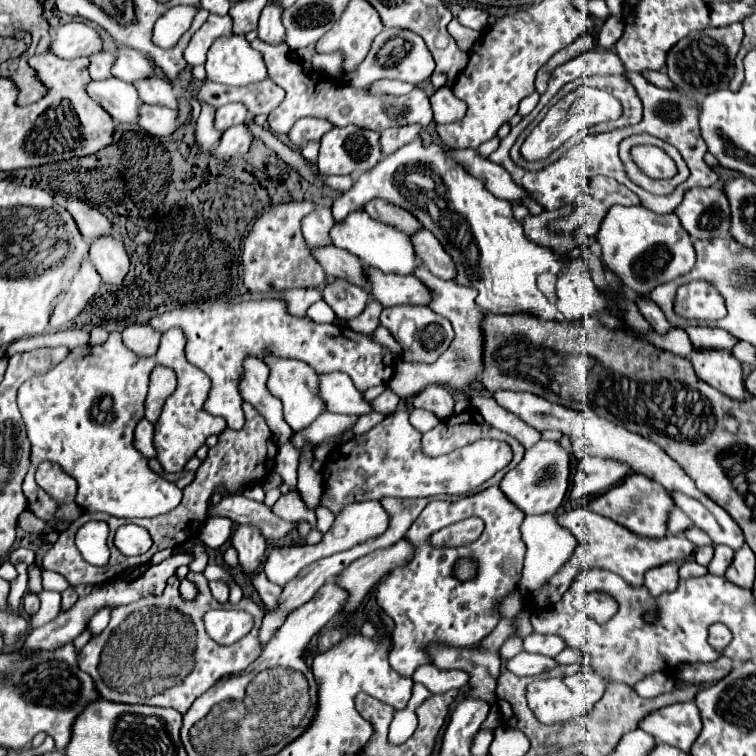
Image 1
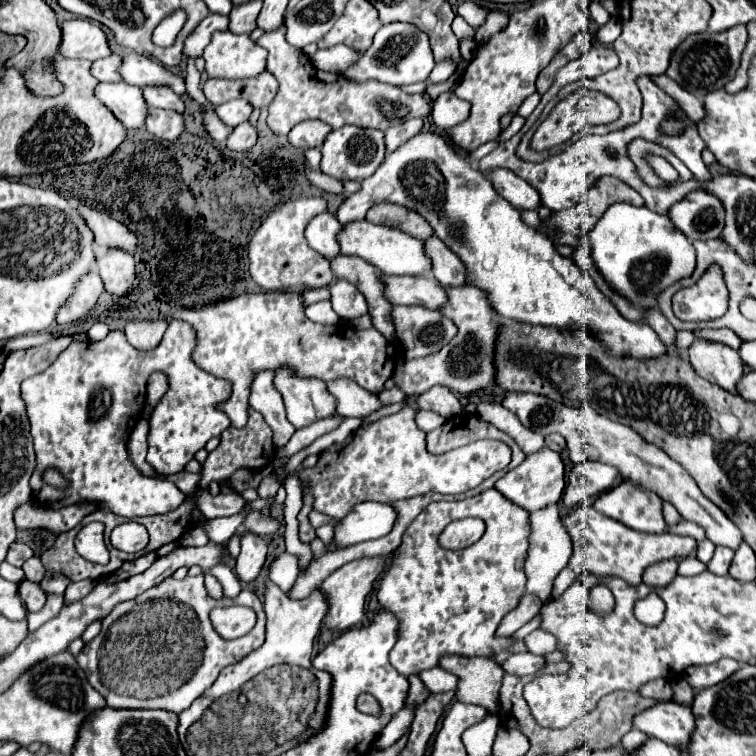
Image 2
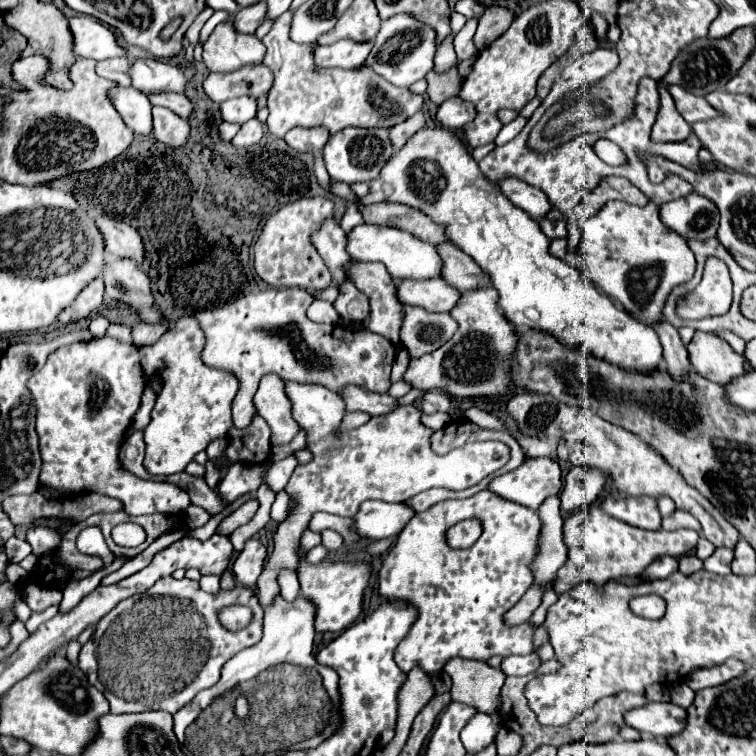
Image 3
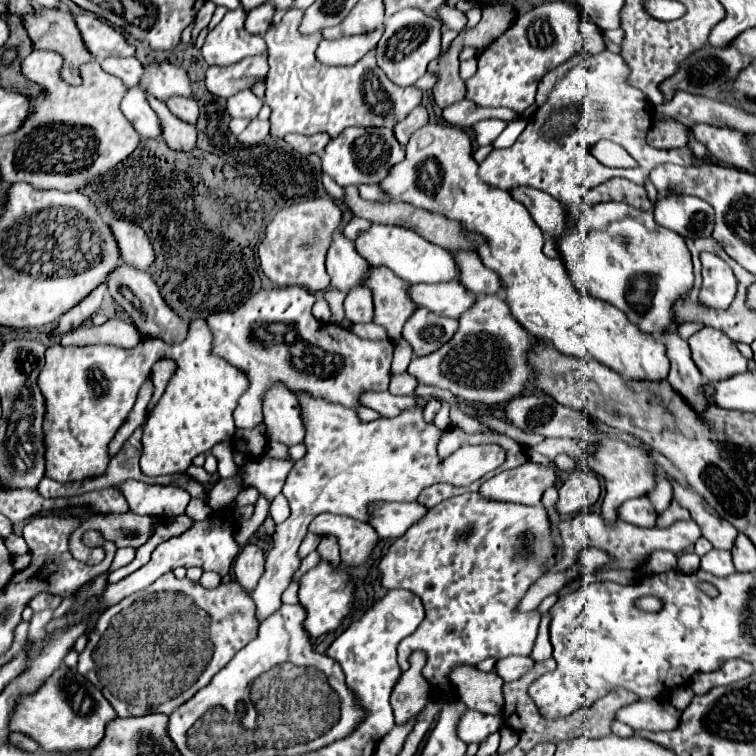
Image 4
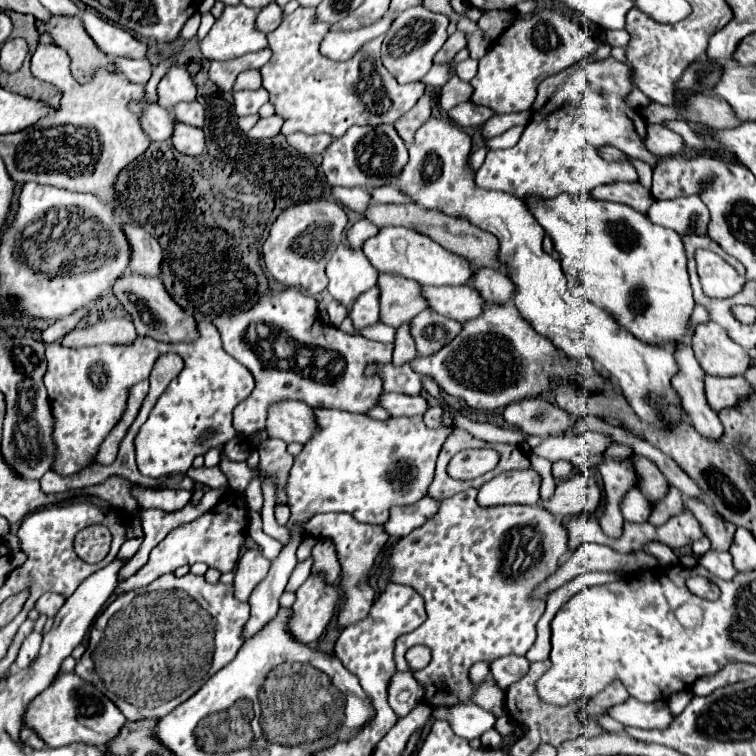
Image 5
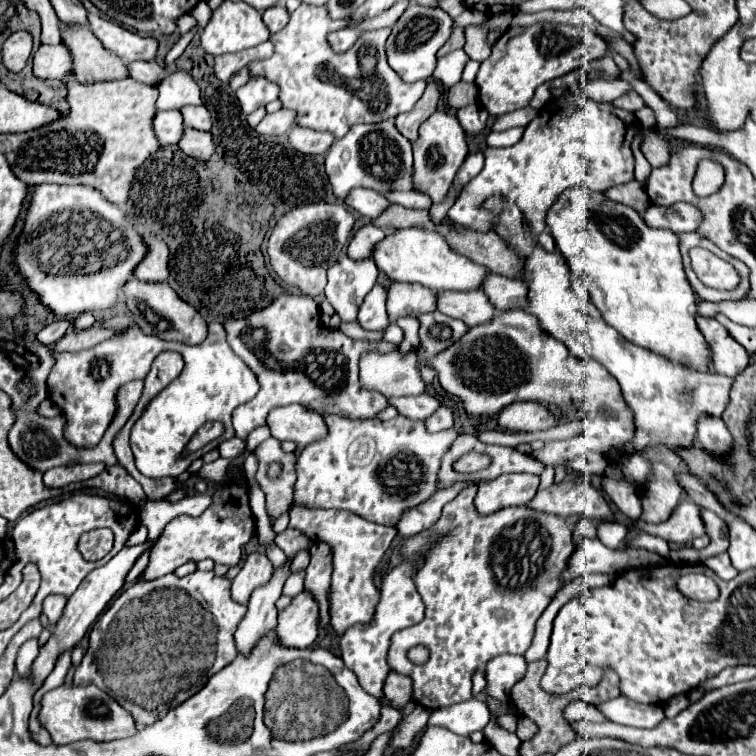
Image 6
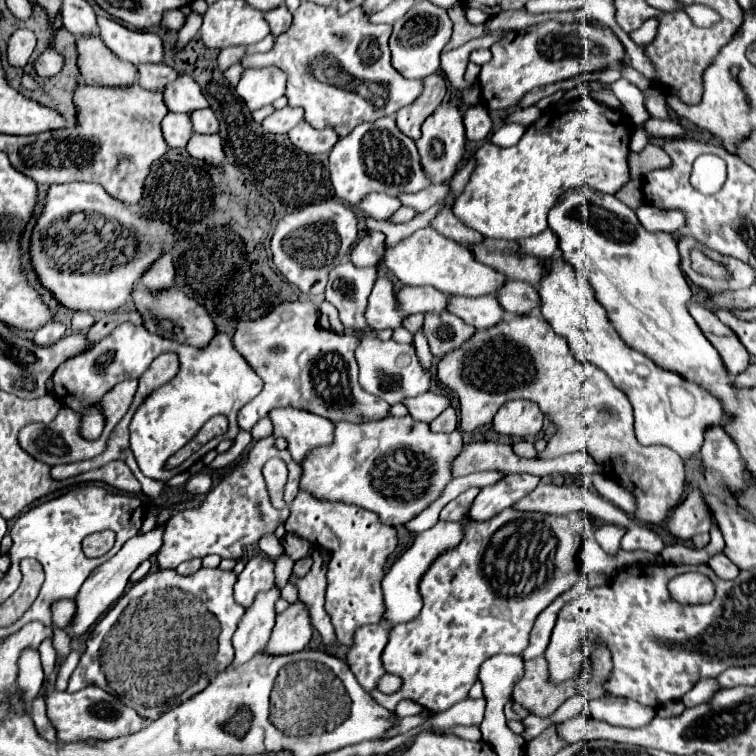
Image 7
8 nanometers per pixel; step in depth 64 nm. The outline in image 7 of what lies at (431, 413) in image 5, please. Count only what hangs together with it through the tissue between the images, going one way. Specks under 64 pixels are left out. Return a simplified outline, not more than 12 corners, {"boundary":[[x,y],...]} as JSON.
{"boundary":[[446,408],[430,422],[432,432],[454,432],[456,412]]}

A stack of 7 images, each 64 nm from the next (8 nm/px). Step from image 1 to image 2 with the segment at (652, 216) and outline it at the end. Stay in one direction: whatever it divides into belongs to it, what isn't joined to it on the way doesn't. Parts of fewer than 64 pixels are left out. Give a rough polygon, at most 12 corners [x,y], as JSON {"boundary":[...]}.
{"boundary":[[612,204],[586,240],[600,276],[644,312],[692,276],[668,216]]}

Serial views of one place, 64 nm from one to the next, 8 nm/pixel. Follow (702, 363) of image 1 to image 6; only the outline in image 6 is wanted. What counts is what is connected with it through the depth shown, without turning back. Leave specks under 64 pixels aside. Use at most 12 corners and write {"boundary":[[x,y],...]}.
{"boundary":[[696,316],[714,372],[736,378],[750,354],[716,318]]}

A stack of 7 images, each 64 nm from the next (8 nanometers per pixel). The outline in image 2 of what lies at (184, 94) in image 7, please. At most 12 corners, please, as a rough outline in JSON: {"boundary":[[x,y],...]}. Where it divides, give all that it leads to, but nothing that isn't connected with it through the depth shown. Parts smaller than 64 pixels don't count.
{"boundary":[[142,54],[124,56],[120,74],[132,86],[168,86],[187,94],[185,79]]}

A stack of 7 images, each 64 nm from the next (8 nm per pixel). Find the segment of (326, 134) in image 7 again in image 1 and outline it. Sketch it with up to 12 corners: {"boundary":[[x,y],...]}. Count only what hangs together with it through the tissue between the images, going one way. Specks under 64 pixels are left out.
{"boundary":[[300,118],[292,126],[290,142],[300,148],[318,142],[330,128],[320,118]]}

